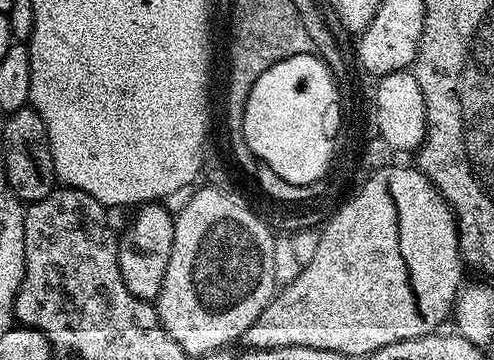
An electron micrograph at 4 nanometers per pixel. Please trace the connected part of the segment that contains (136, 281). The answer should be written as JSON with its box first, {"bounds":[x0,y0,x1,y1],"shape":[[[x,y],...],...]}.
{"bounds":[118,204,174,302],"shape":[[[144,204],[135,211],[132,223],[128,226],[125,234],[121,233],[118,238],[120,251],[118,252],[118,268],[122,272],[122,280],[134,296],[142,300],[152,302],[159,298],[162,280],[166,276],[166,264],[170,264],[170,252],[174,248],[174,214],[168,211],[164,204]]]}

